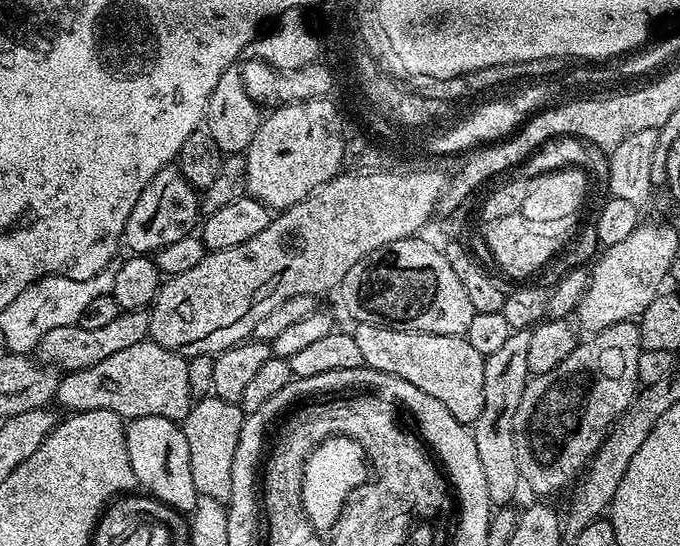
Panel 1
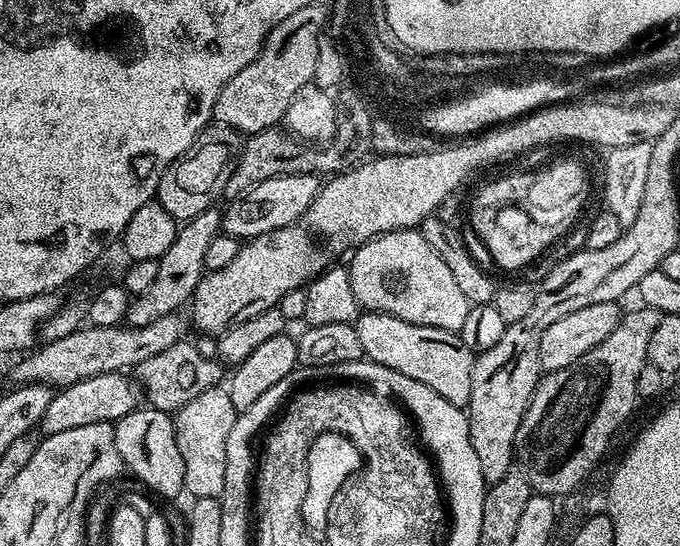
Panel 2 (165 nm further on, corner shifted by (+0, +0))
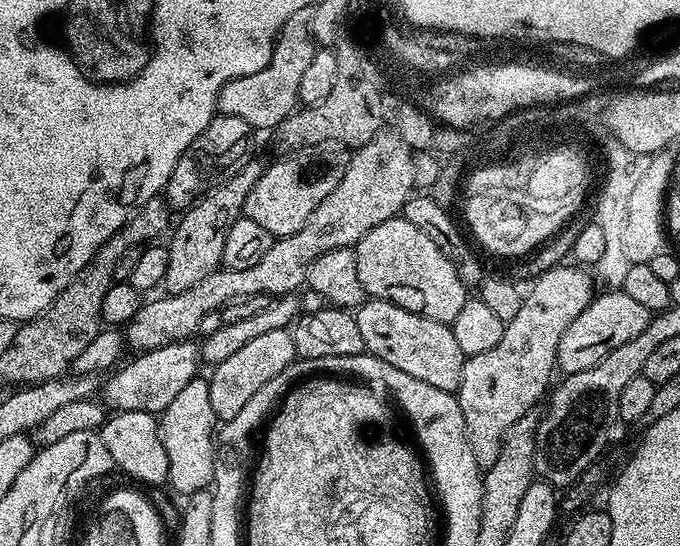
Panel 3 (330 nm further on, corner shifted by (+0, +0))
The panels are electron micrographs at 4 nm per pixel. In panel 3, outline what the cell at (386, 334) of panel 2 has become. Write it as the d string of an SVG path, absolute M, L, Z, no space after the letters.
M365 299L355 309L358 327L362 329L364 351L376 356L394 370L402 370L419 378L429 386L438 386L438 390L455 393L462 382L465 356L458 350L458 341L454 339L451 327L439 324L425 316L414 314L389 300Z

